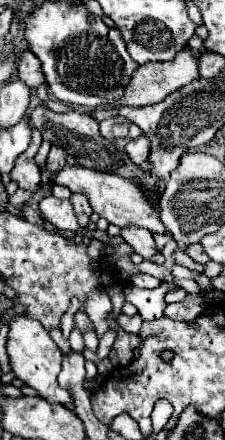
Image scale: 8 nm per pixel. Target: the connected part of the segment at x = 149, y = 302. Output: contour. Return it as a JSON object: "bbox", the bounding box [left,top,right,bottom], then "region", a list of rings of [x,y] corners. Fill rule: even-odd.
{"bbox":[124,282,177,321],"region":[[[162,282],[160,287],[146,291],[146,289],[138,289],[136,285],[130,283],[130,285],[126,285],[124,295],[126,295],[126,301],[138,309],[138,313],[144,321],[152,321],[152,319],[160,319],[164,315],[164,309],[166,309],[164,295],[177,287],[175,283]]]}

